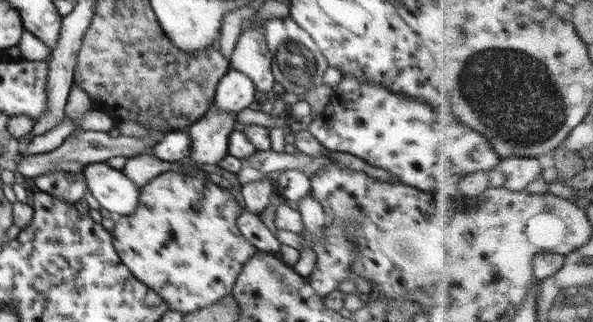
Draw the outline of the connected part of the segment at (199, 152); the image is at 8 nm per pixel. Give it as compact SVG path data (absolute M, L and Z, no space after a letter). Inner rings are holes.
M208 110L190 127L189 158L196 164L217 166L227 156L229 135L233 132L238 112L226 114L222 110Z

